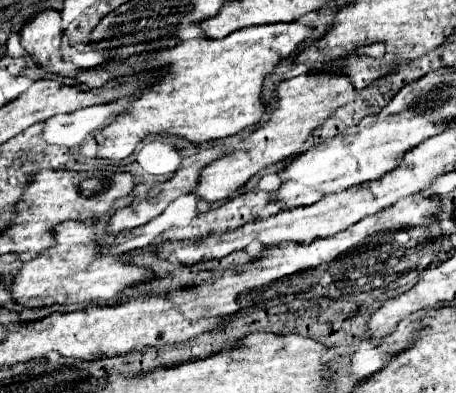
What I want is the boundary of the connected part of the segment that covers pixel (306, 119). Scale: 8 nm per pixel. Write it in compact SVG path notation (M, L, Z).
M301 74L297 78L285 80L275 88L275 98L279 100L275 112L269 120L259 126L251 136L245 138L241 148L231 150L223 158L207 164L201 170L199 186L195 188L195 196L203 198L205 202L225 200L231 192L239 190L261 166L269 166L273 162L285 160L287 156L295 154L305 140L319 128L337 108L345 106L347 102L357 98L357 90L353 88L347 76L339 74Z

